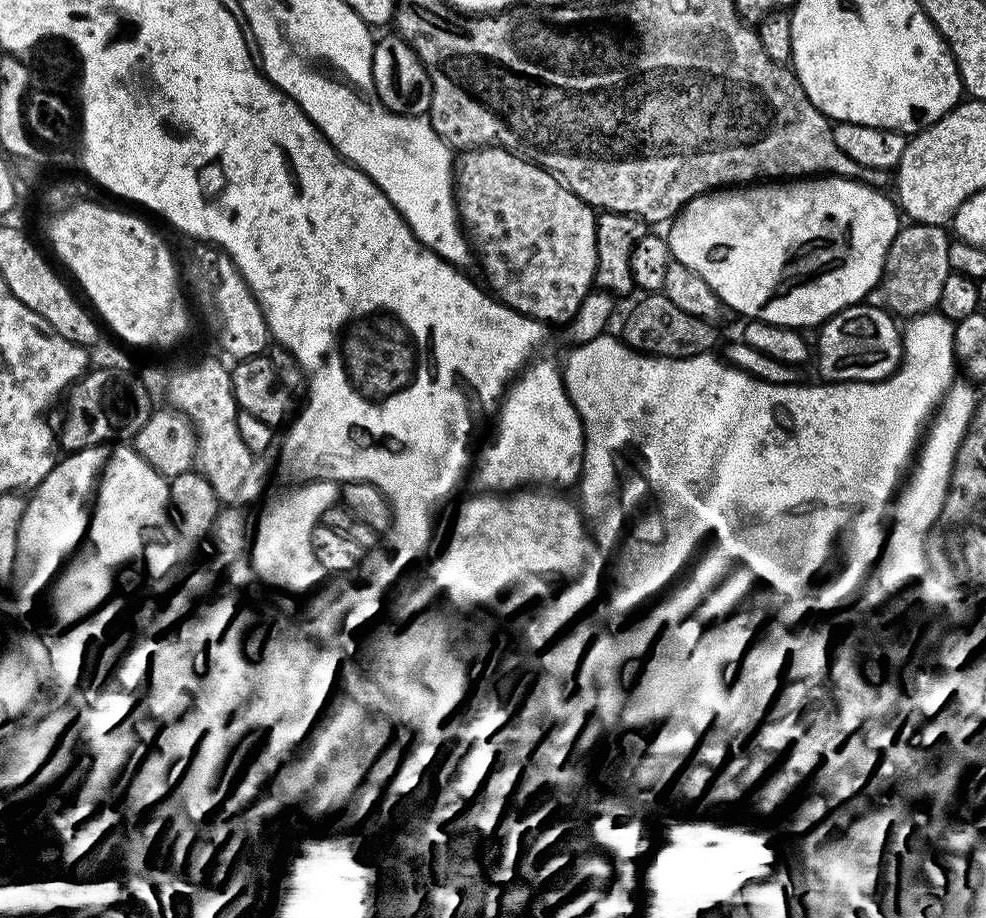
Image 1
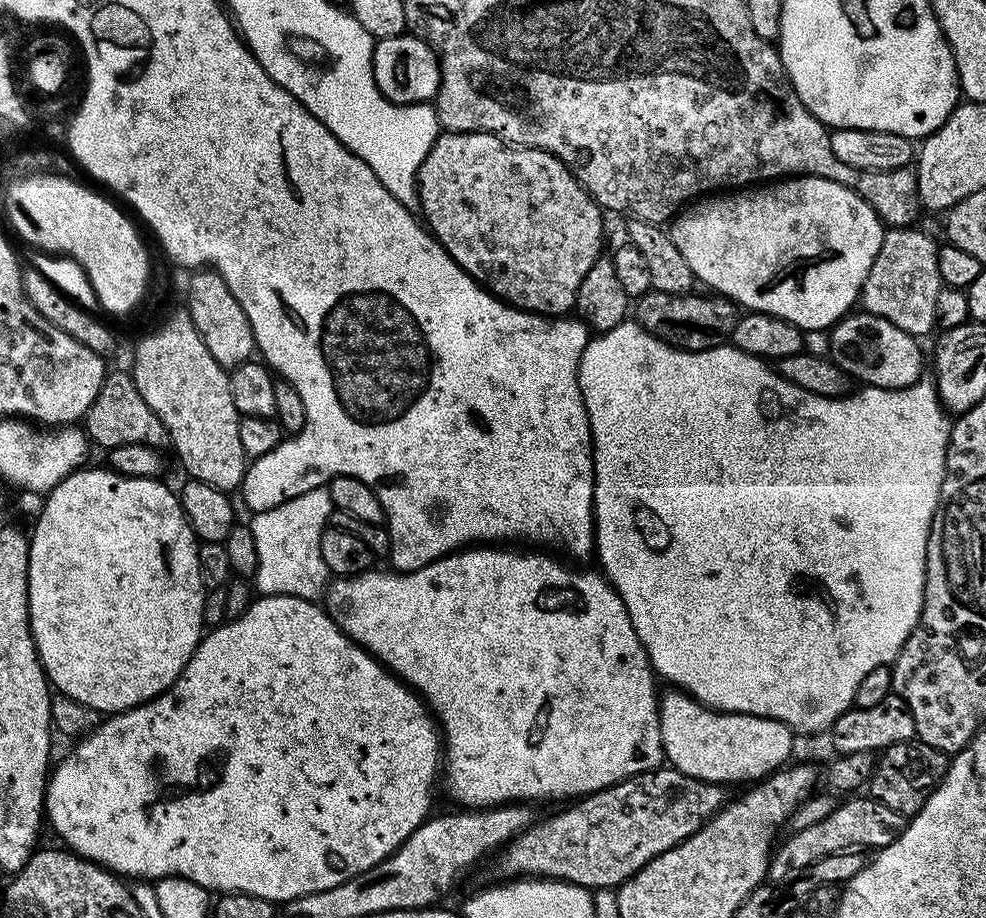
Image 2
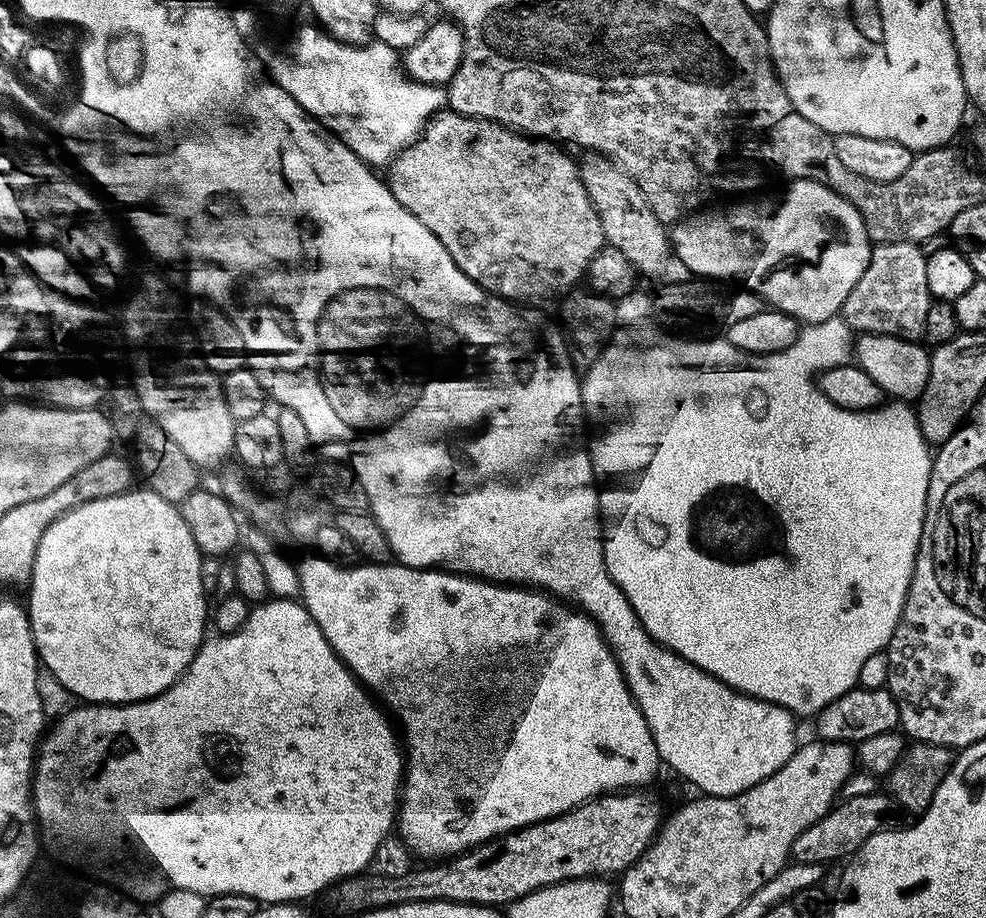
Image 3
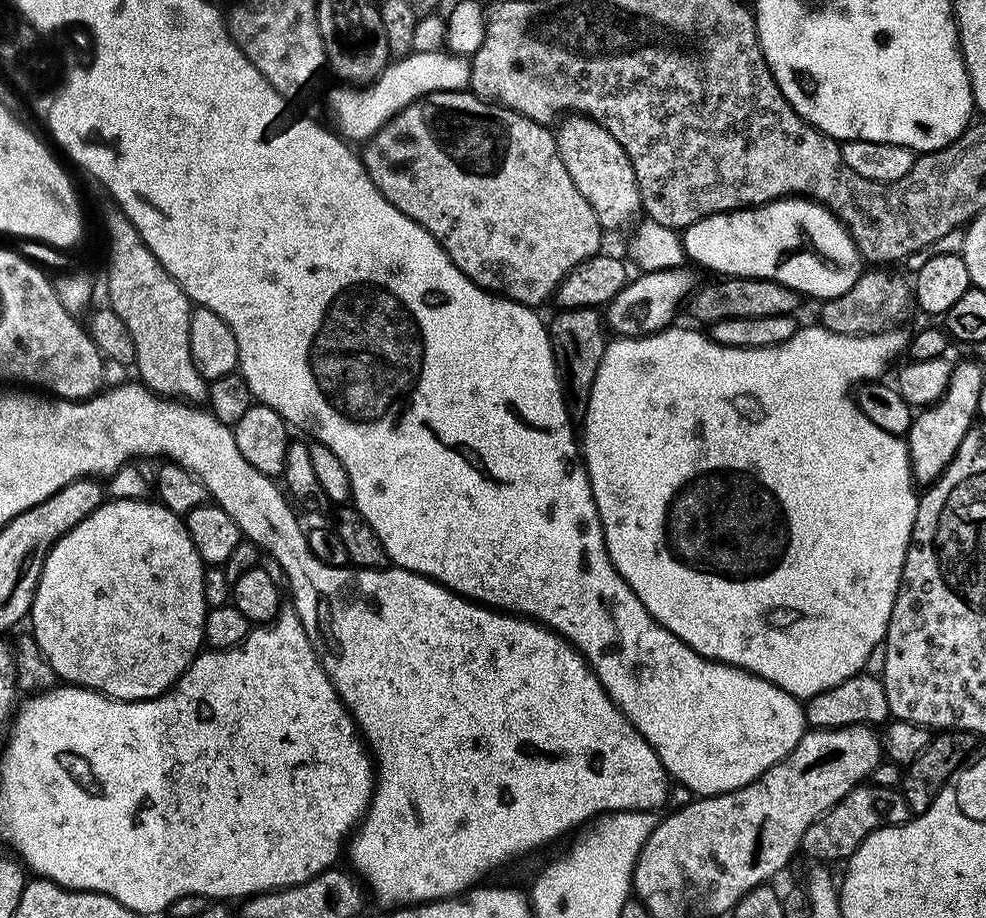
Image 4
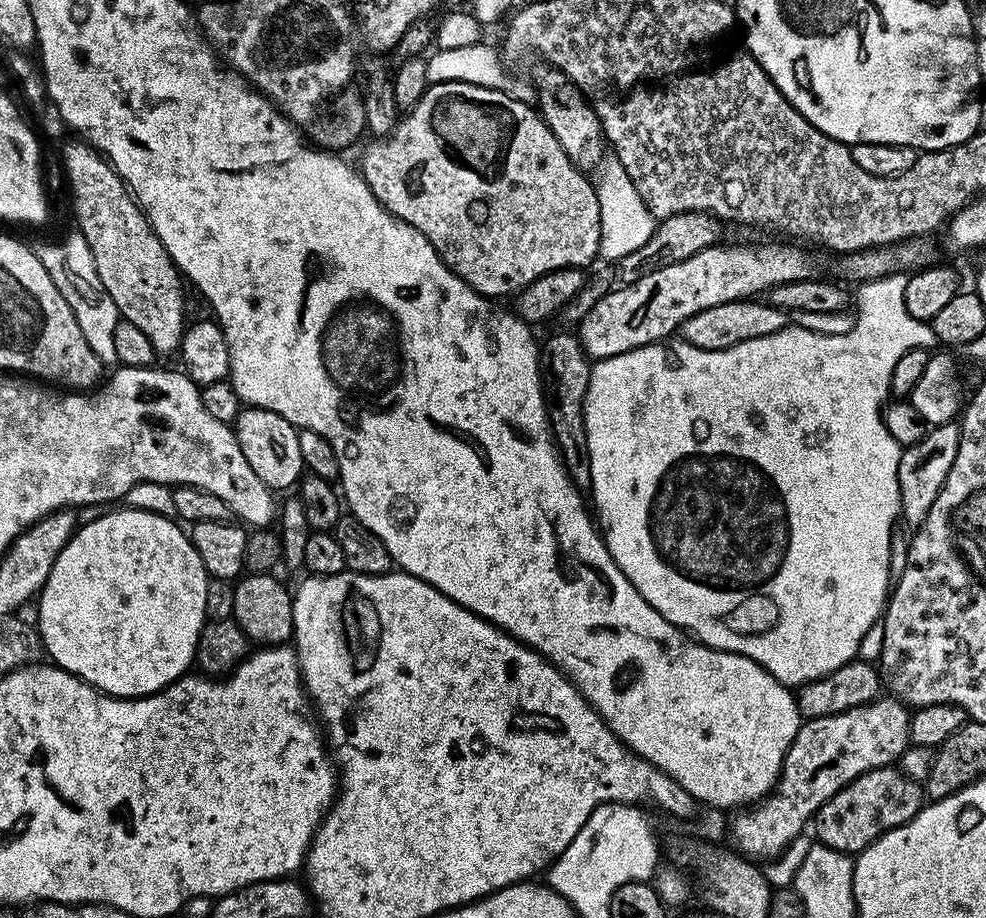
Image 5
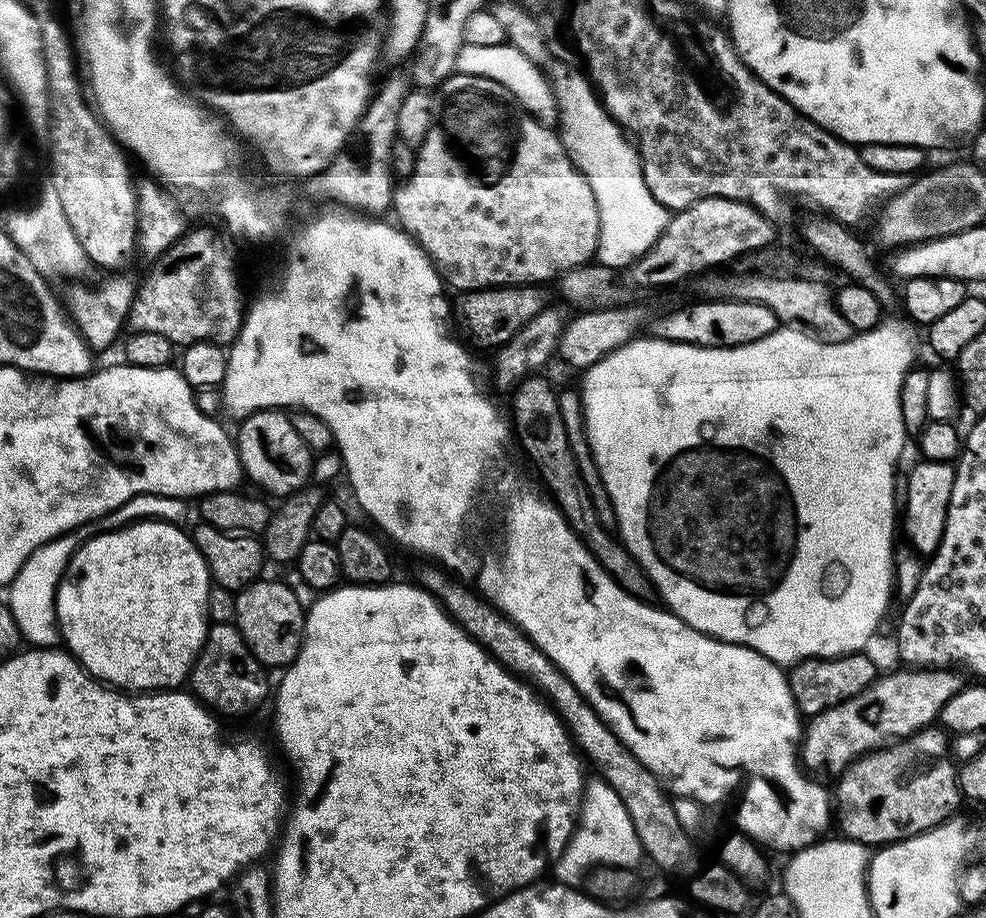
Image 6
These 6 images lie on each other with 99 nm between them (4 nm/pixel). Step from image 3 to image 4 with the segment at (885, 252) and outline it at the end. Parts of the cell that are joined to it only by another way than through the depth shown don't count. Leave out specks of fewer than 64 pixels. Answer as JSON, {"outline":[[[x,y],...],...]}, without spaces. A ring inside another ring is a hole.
{"outline":[[[896,270],[865,271],[854,286],[846,290],[846,294],[823,301],[819,305],[819,325],[843,336],[874,336],[877,332],[887,332],[900,326],[908,311],[914,308],[913,285],[907,275],[899,276],[892,271]]]}

